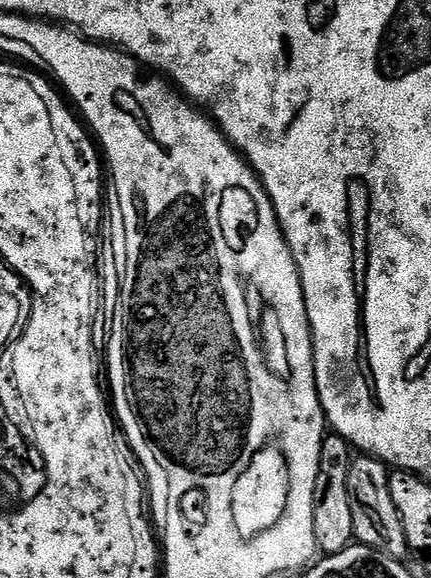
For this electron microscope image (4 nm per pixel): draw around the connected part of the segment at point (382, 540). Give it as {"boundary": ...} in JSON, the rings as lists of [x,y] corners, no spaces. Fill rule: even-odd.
{"boundary":[[[359,455],[352,460],[349,467],[349,503],[353,507],[353,527],[355,541],[367,545],[379,553],[396,559],[406,558],[409,550],[405,531],[401,527],[401,515],[397,515],[397,507],[393,507],[393,495],[389,495],[389,467],[375,457]]]}

